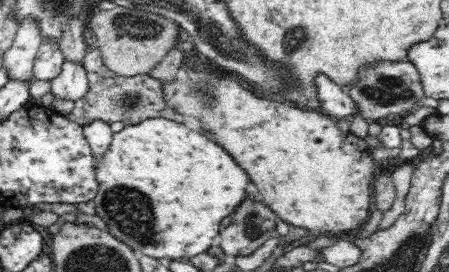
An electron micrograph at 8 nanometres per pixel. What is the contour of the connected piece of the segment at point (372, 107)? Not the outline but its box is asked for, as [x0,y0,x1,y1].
[347,60,425,139]

